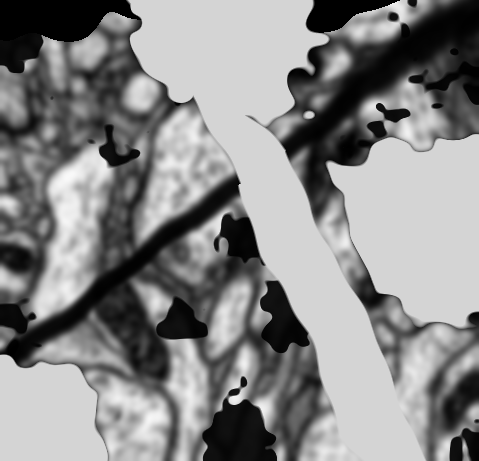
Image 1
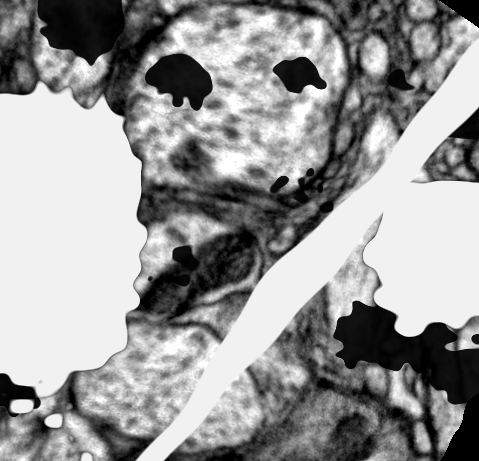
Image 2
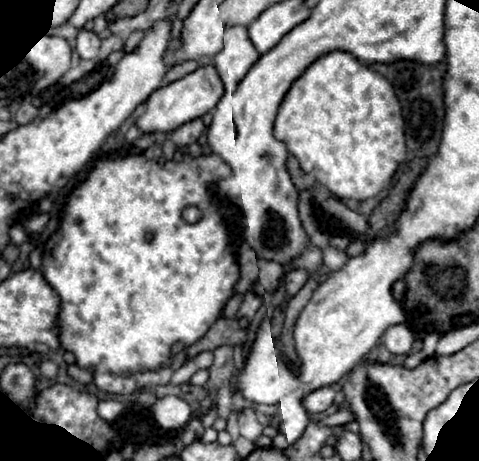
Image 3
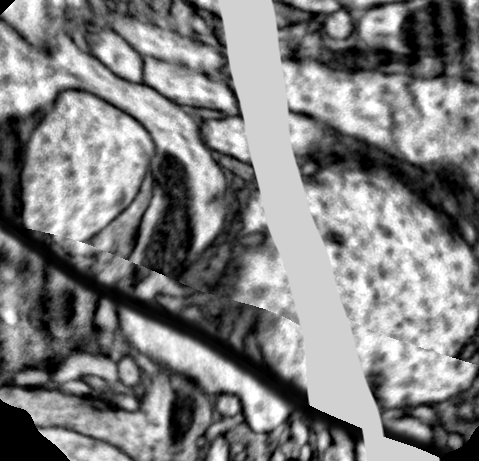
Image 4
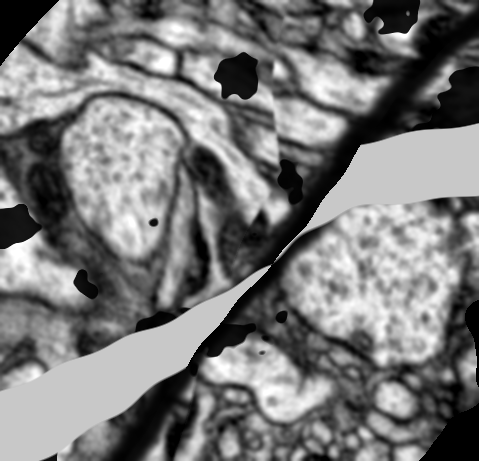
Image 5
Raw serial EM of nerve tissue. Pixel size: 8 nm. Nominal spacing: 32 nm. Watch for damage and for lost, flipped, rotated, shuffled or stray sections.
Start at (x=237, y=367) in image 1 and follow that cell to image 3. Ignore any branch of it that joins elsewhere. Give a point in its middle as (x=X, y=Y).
(x=213, y=20)

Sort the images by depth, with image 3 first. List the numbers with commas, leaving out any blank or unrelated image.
3, 5, 4, 2, 1

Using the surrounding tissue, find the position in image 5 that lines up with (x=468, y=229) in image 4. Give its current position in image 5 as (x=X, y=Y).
(x=456, y=202)

